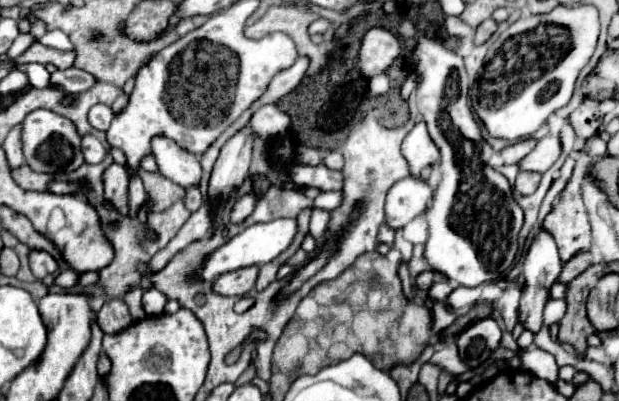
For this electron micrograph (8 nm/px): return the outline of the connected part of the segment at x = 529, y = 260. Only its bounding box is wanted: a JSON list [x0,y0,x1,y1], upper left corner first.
[519,231,563,333]

